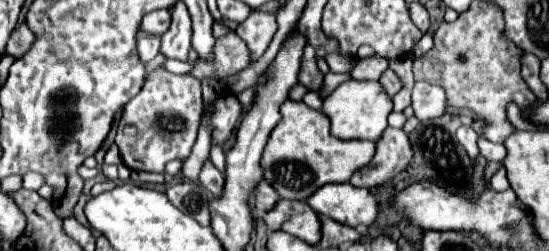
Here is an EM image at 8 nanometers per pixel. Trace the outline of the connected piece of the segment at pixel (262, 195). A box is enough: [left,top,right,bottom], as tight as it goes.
[254,181,278,215]

